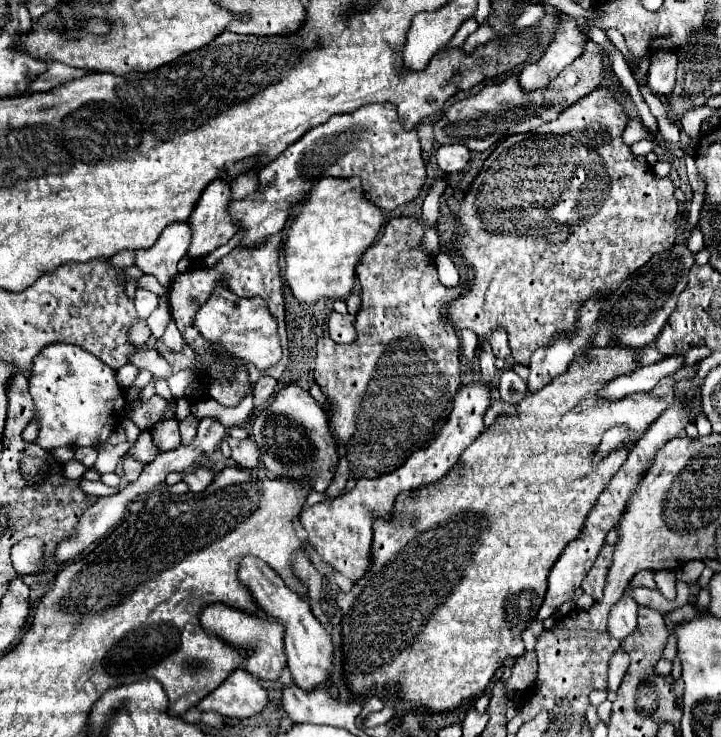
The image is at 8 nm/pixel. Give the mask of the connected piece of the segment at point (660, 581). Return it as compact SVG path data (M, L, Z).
M662 570L654 574L654 580L658 584L658 590L664 598L674 600L676 598L676 574L673 570Z

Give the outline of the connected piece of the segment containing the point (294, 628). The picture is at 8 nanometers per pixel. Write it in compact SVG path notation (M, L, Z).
M246 556L238 566L238 578L248 588L254 598L254 604L268 616L276 618L284 626L284 650L288 658L288 668L292 672L294 682L304 688L312 690L316 684L322 684L332 668L332 642L330 634L326 632L324 624L314 618L308 600L300 598L294 590L290 590L284 580L266 566L260 558Z

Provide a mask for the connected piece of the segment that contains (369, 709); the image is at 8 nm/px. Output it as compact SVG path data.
M373 695L367 698L365 705L361 711L360 716L365 718L369 714L381 711L384 708L384 701L381 695Z

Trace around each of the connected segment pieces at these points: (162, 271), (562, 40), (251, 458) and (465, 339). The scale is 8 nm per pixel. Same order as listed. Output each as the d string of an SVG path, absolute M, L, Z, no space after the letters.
M174 222L166 226L158 242L146 250L134 250L134 266L144 274L154 276L162 286L170 286L176 276L176 264L190 246L188 222Z
M562 16L556 28L556 38L548 46L544 56L536 64L530 64L520 72L518 82L522 90L530 94L546 88L582 52L584 52L584 32L580 24L568 16Z
M228 438L228 444L232 448L232 460L236 466L244 468L244 470L250 470L250 468L256 468L258 464L258 448L254 446L254 442L248 438L248 440L234 440L234 438Z
M463 329L460 332L460 339L463 354L469 359L469 361L472 361L474 358L474 350L478 343L476 334L470 329Z

